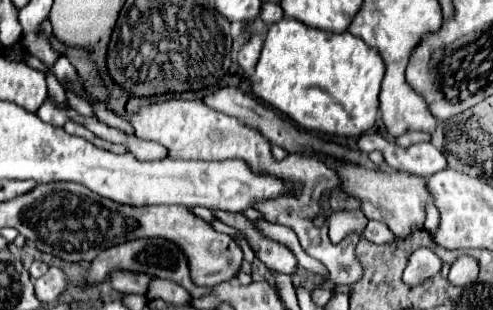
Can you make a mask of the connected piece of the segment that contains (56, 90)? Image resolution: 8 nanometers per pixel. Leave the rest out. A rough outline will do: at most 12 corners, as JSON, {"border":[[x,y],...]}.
{"border":[[52,72],[46,75],[48,96],[68,106],[65,91]]}

